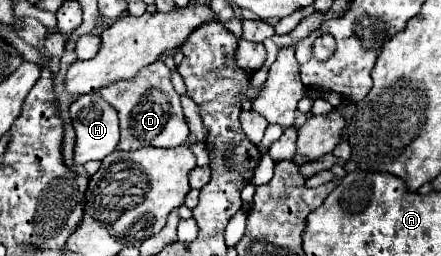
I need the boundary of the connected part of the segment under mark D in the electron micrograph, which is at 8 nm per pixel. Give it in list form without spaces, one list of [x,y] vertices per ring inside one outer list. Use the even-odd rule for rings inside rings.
[[[163,61],[143,67],[133,79],[121,79],[99,91],[105,101],[109,101],[119,113],[121,143],[119,149],[135,151],[139,147],[179,147],[187,141],[189,127],[183,117],[181,99],[171,83],[171,71]]]

